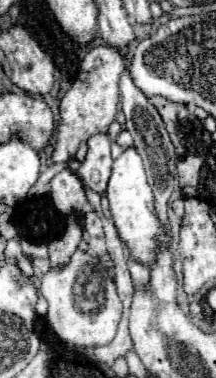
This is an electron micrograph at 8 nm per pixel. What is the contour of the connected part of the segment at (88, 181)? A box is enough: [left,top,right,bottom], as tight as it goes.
[78,134,110,194]

